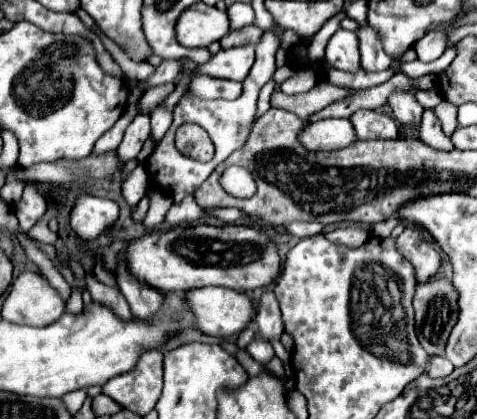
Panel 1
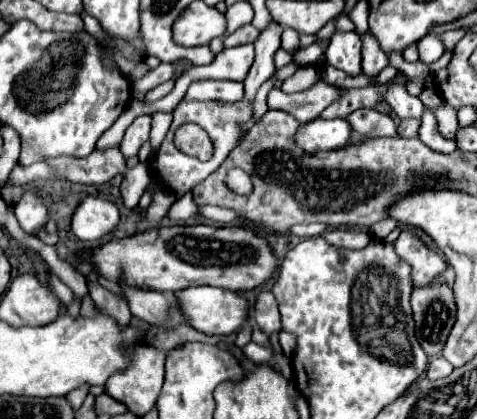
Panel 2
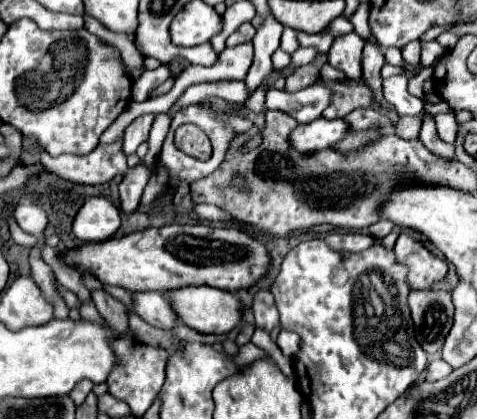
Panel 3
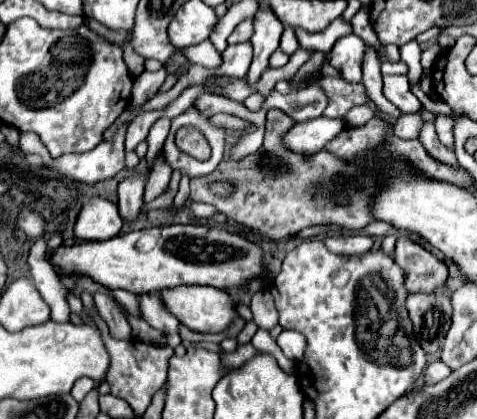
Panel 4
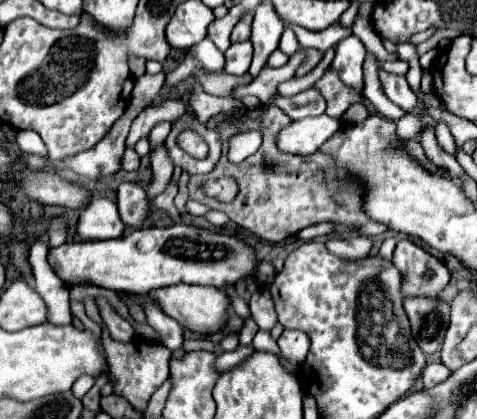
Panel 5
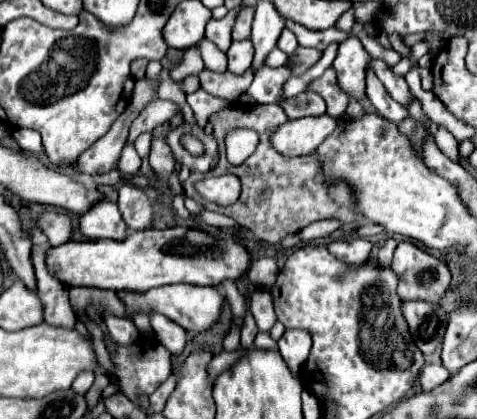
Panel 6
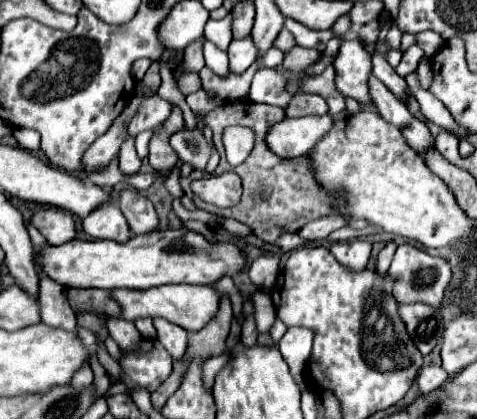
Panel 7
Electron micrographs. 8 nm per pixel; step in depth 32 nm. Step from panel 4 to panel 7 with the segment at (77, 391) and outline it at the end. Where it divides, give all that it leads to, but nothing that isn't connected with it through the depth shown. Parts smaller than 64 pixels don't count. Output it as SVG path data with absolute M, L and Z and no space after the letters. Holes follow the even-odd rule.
M84 366L82 370L76 372L76 376L72 378L72 386L76 388L88 388L88 384L92 384L94 376L92 376L92 370L88 366Z

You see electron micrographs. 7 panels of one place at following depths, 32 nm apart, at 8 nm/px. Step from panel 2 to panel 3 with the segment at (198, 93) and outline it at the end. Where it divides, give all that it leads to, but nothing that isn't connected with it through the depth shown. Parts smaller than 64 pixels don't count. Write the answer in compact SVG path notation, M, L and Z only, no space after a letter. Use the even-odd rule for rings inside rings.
M200 82L200 84L192 84L184 96L176 102L176 106L170 110L170 114L174 116L182 106L206 100L206 98L222 98L226 102L244 102L248 96L244 82Z

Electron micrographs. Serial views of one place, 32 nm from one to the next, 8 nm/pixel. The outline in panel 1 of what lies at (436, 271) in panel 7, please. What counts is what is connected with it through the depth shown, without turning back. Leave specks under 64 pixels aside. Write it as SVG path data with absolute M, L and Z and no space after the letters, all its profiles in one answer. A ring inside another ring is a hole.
M408 226L398 238L398 248L412 262L416 268L418 282L428 282L432 276L436 276L440 268L440 254L432 248L430 242L424 240L424 236L418 232L418 228Z

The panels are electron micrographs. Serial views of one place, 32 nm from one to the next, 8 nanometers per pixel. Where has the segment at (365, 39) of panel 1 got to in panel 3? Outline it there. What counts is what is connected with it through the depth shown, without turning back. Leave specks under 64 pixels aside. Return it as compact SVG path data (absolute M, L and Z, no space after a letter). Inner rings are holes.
M366 40L364 44L364 52L362 52L362 74L364 74L364 80L366 84L374 90L374 96L376 96L376 102L386 108L386 110L394 110L386 100L384 96L380 94L380 88L382 88L382 80L380 80L380 70L382 66L386 64L386 58L380 50L380 46L374 42L374 40Z

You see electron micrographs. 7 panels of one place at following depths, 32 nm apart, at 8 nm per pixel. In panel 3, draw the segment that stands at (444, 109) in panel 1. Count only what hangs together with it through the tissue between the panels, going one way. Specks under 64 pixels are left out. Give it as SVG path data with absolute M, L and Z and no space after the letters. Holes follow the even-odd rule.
M454 110L450 112L438 112L434 116L436 126L438 126L438 134L444 142L454 142Z

